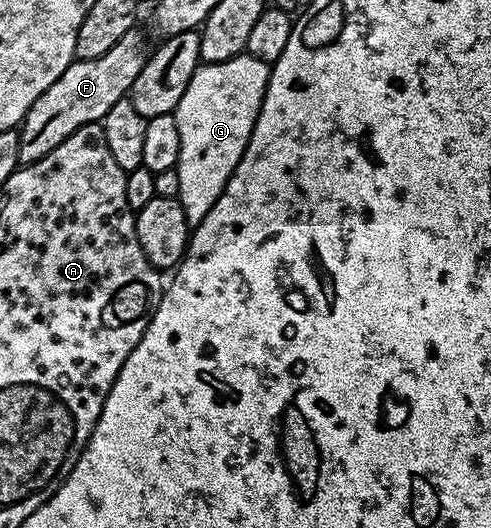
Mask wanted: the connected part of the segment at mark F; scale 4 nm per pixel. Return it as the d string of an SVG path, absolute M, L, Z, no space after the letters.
M135 29L124 33L124 37L104 57L95 59L79 59L68 65L40 97L28 109L21 121L18 136L20 137L19 164L40 161L56 145L60 145L76 129L89 123L101 123L102 118L116 105L116 101L127 98L132 81L140 73L148 58L148 47L142 44L141 30Z

